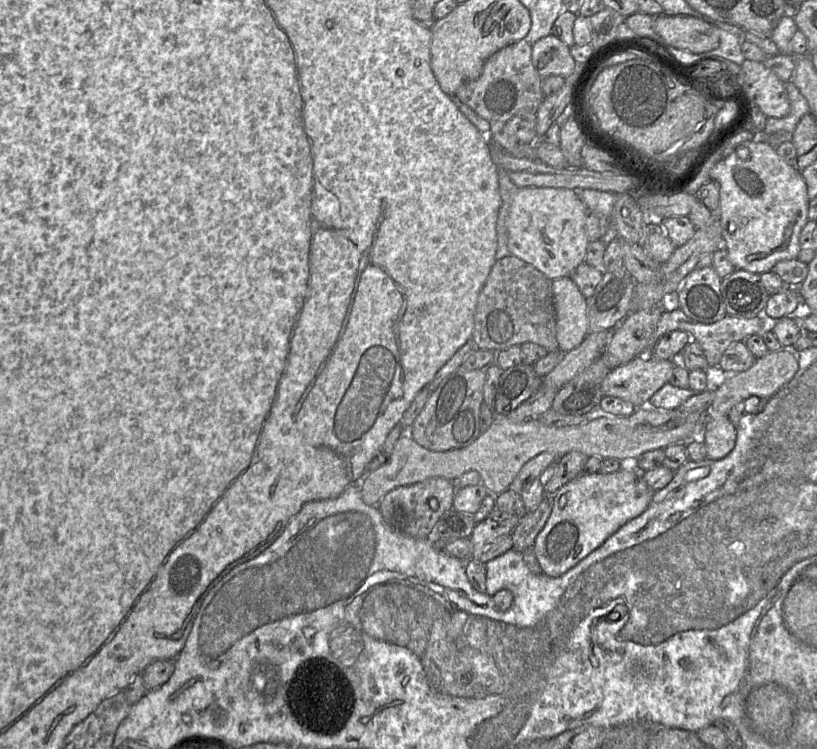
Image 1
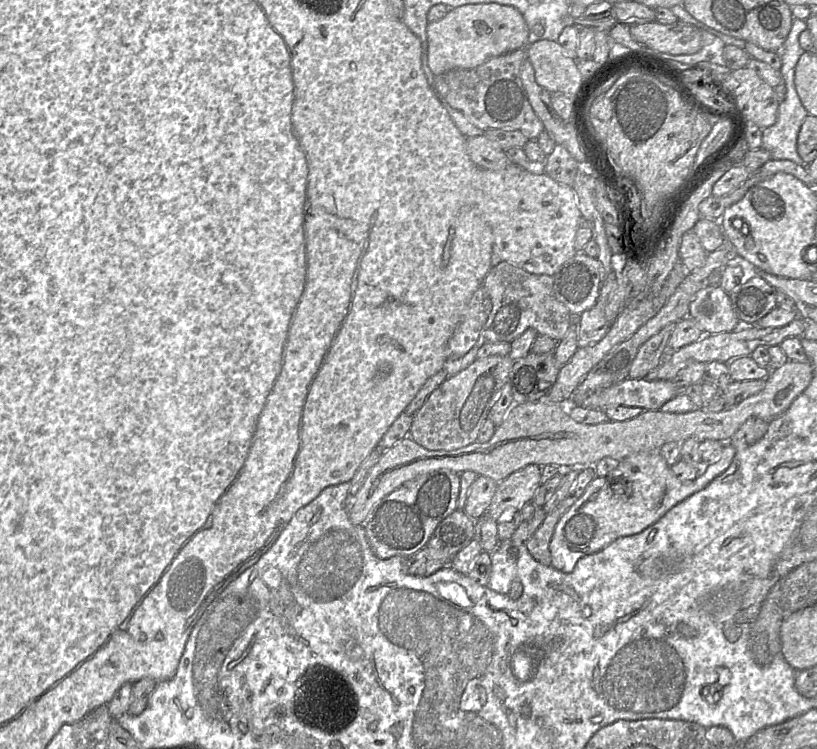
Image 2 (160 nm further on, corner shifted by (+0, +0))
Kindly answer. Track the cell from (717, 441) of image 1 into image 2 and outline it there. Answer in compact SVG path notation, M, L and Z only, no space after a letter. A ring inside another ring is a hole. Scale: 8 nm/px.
M725 442L720 458L713 463L704 464L703 474L688 482L680 481L673 474L660 449L635 453L620 460L618 466L607 475L592 479L581 497L557 523L550 542L551 566L570 573L579 559L603 550L618 538L642 532L673 506L703 489L725 472L735 454L735 447ZM624 485L629 487L626 497L615 493Z

